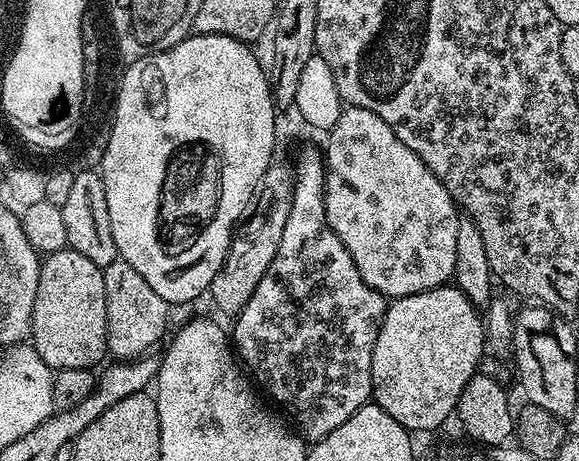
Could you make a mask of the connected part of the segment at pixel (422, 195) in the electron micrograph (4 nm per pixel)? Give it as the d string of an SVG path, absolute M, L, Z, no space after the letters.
M344 106L340 119L326 136L325 170L325 213L327 225L337 233L341 245L349 249L357 273L373 289L377 289L388 300L400 299L432 291L450 284L457 261L457 225L461 218L451 194L437 181L437 177L423 164L421 157L414 155L369 109Z

